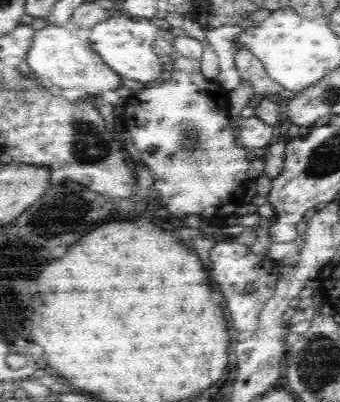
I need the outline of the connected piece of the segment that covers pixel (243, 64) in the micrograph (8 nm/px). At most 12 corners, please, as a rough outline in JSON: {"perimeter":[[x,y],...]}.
{"perimeter":[[234,40],[234,66],[252,89],[246,105],[255,109],[267,95],[292,95],[263,63]]}

